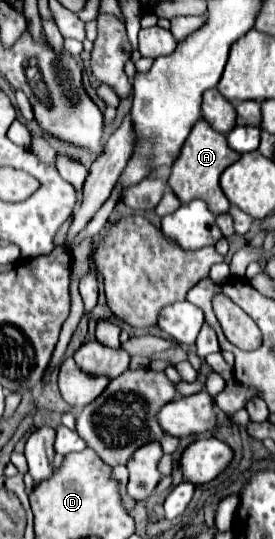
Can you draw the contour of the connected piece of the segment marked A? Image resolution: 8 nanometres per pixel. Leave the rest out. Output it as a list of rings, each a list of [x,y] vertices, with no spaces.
[[[198,120],[190,132],[190,136],[186,138],[180,156],[176,158],[176,162],[172,164],[172,174],[170,174],[170,188],[174,190],[174,194],[180,198],[182,204],[188,204],[196,198],[202,198],[206,204],[210,204],[210,210],[214,214],[222,214],[228,212],[230,202],[226,200],[222,188],[220,188],[220,176],[222,172],[240,160],[240,154],[234,152],[228,144],[226,144],[226,136],[212,130],[208,126],[206,120]]]

